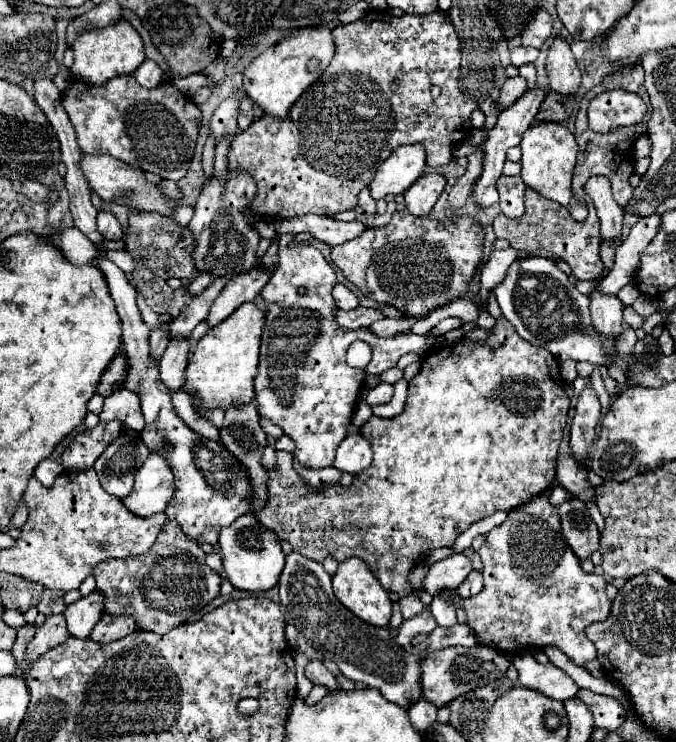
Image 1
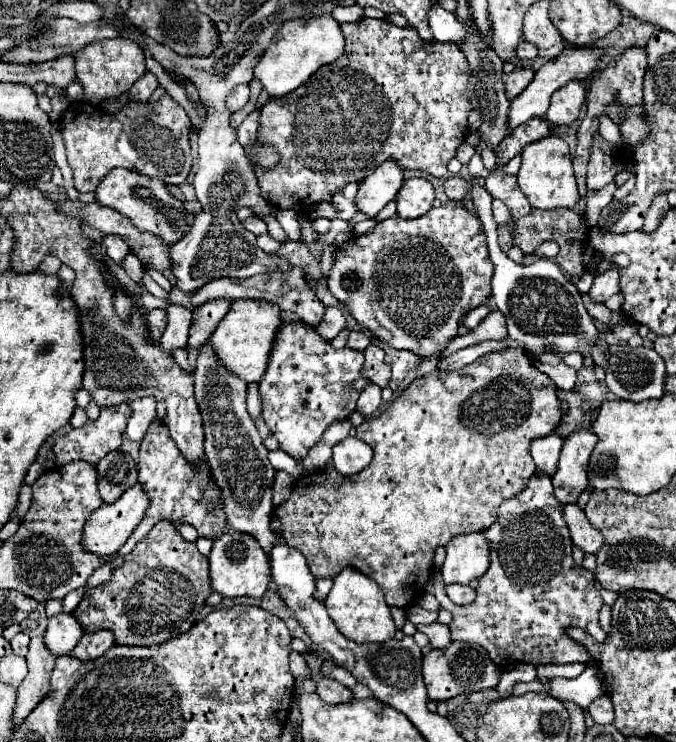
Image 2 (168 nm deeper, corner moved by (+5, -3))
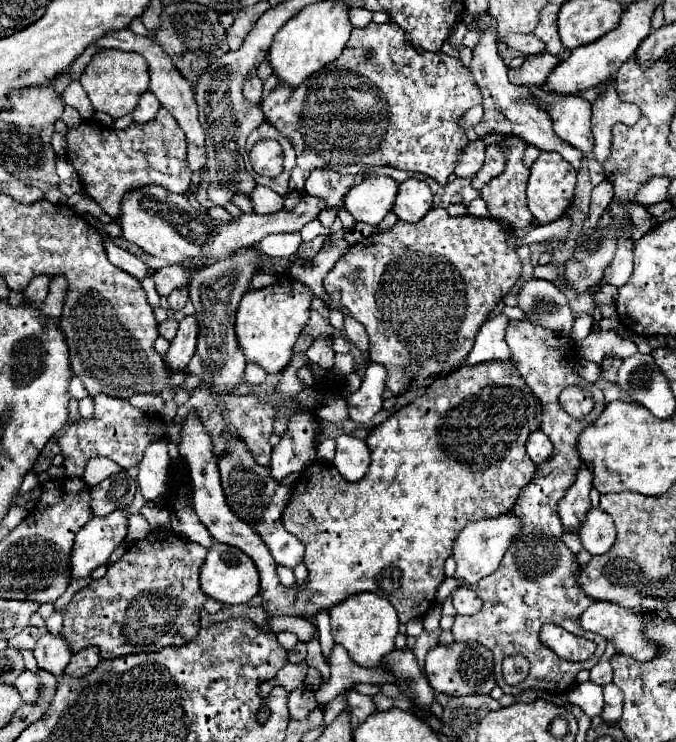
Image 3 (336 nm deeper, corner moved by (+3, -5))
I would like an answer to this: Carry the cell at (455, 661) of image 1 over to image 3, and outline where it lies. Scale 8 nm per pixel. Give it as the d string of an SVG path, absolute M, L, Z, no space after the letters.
M454 642L448 646L434 646L426 654L424 674L434 692L442 692L448 696L466 696L466 694L490 694L496 686L494 678L494 660L492 652L476 642Z

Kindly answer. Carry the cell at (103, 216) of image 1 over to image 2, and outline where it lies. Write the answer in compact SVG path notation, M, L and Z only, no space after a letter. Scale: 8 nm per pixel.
M110 234L110 236L106 236L104 246L106 246L106 256L108 256L110 260L114 260L118 266L122 266L126 254L130 252L128 246L126 246L126 242L124 242L120 236L112 236L112 234Z

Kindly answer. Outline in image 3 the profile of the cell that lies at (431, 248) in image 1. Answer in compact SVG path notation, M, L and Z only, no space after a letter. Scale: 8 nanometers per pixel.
M432 208L422 220L418 220L416 224L408 224L408 222L402 222L398 220L388 232L378 232L378 234L372 234L368 238L364 238L362 242L354 244L348 248L348 252L334 264L334 268L328 272L328 276L324 278L324 290L328 294L338 294L340 296L340 304L342 308L348 310L350 316L354 316L368 332L370 336L370 360L372 362L380 362L388 368L388 382L386 386L398 394L398 392L404 392L406 388L410 386L418 386L418 384L424 384L424 380L428 376L434 376L434 374L440 374L440 372L450 372L452 368L458 368L468 352L472 350L472 344L474 344L474 338L476 338L476 332L480 330L480 326L486 322L488 314L496 308L496 304L510 292L510 288L516 284L516 280L520 278L520 270L522 270L522 264L520 264L520 258L516 254L516 250L508 248L506 246L506 230L494 220L494 218L476 218L476 216L456 216L452 218L444 208Z

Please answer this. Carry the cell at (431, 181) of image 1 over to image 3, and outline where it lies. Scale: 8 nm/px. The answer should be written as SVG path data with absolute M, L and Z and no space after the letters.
M408 178L398 186L394 212L404 222L418 222L432 208L432 190L426 180Z

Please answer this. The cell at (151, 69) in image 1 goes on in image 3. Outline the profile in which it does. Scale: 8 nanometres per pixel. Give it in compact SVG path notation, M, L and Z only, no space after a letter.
M146 90L146 92L140 96L136 110L132 112L134 122L136 122L136 124L150 122L150 120L156 116L158 108L160 108L160 102L156 100L156 96L152 96L152 92L150 92L150 90Z

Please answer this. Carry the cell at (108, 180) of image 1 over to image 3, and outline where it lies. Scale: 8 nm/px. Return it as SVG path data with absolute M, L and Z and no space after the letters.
M148 184L146 188L136 188L126 192L120 202L120 226L122 236L146 250L152 256L164 258L168 262L184 262L192 256L208 256L208 258L224 258L230 252L246 246L258 244L268 234L284 234L284 232L300 232L304 224L314 220L320 210L328 208L320 198L304 196L298 206L288 212L280 210L268 216L260 214L242 214L234 222L226 224L220 220L212 220L208 214L198 212L190 206L184 194L172 194L158 184Z

